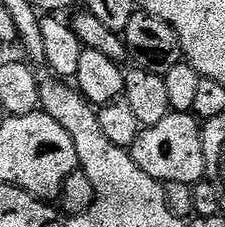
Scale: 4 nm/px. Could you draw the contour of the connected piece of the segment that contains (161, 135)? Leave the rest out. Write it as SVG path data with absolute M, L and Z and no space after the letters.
M171 111L167 119L142 128L131 150L135 163L143 171L147 171L151 179L162 183L183 183L191 187L195 183L206 180L207 159L203 155L201 130L202 126L198 118L192 113Z

